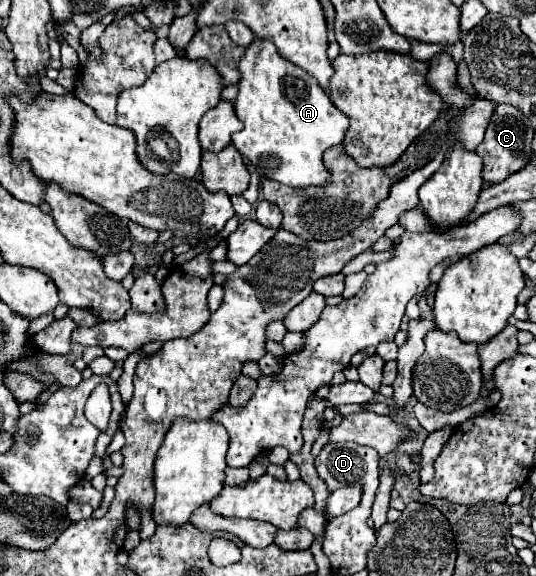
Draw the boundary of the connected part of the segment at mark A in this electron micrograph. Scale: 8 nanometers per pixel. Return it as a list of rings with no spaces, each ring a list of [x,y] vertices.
[[[254,39],[254,43],[246,49],[246,53],[244,53],[244,57],[242,57],[242,63],[240,63],[238,67],[240,67],[242,75],[240,75],[240,91],[238,91],[238,97],[236,97],[236,101],[234,101],[234,109],[236,109],[238,119],[244,123],[244,129],[232,135],[232,143],[236,145],[236,149],[238,149],[252,165],[256,165],[256,167],[262,171],[264,177],[268,177],[268,179],[272,179],[272,181],[278,181],[278,183],[282,183],[282,185],[298,187],[298,189],[300,189],[300,187],[324,187],[324,185],[332,183],[330,169],[326,169],[326,165],[324,165],[324,161],[322,161],[322,155],[324,155],[326,149],[344,143],[344,137],[346,137],[346,131],[348,131],[348,117],[346,117],[340,109],[334,107],[334,103],[330,101],[330,97],[322,91],[322,87],[318,85],[318,81],[316,81],[312,75],[308,75],[306,71],[302,71],[300,67],[296,67],[294,63],[290,63],[288,59],[280,57],[278,51],[276,51],[276,47],[274,47],[274,43],[270,43],[270,41],[266,41],[266,39]]]

